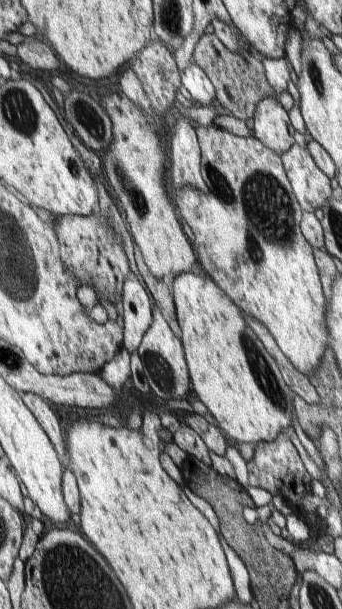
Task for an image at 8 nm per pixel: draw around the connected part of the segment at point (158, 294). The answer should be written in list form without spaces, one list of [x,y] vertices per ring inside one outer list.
[[[135,244],[135,257],[137,259],[141,277],[147,285],[151,296],[161,307],[165,316],[169,318],[169,321],[172,323],[172,328],[177,333],[177,336],[181,337],[182,330],[179,321],[177,320],[177,309],[171,287],[166,282],[160,281],[152,273],[152,270],[148,267],[145,257],[143,256],[143,251],[138,244]]]

